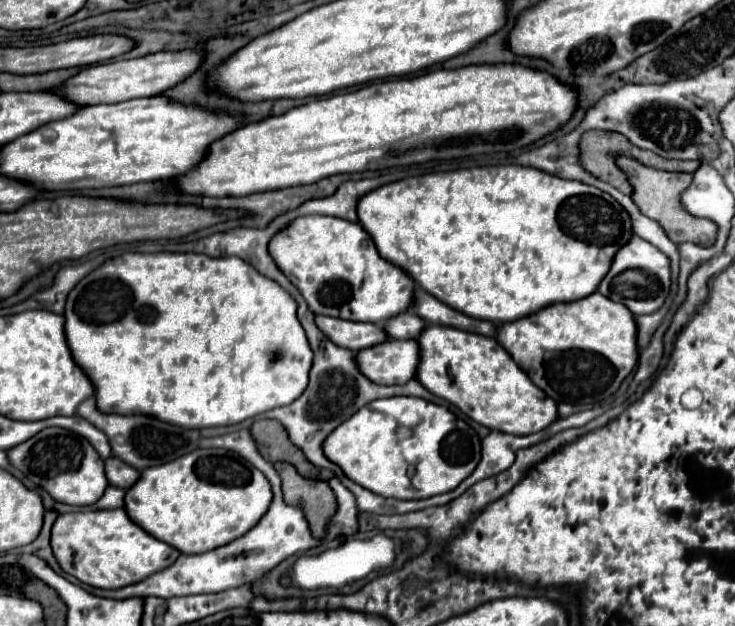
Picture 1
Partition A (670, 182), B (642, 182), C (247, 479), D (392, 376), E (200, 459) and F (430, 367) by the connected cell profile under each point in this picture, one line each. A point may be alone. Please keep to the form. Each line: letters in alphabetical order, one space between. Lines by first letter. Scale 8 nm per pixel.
A B
C E
D
F

